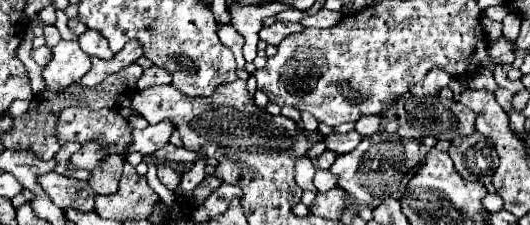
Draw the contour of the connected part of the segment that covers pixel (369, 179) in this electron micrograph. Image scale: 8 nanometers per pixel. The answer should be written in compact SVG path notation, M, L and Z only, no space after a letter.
M373 134L371 138L363 138L353 152L339 154L331 166L331 172L339 178L339 188L349 192L349 196L357 198L359 202L379 204L389 196L399 194L401 180L409 174L415 166L423 160L421 142L399 138L397 134Z

